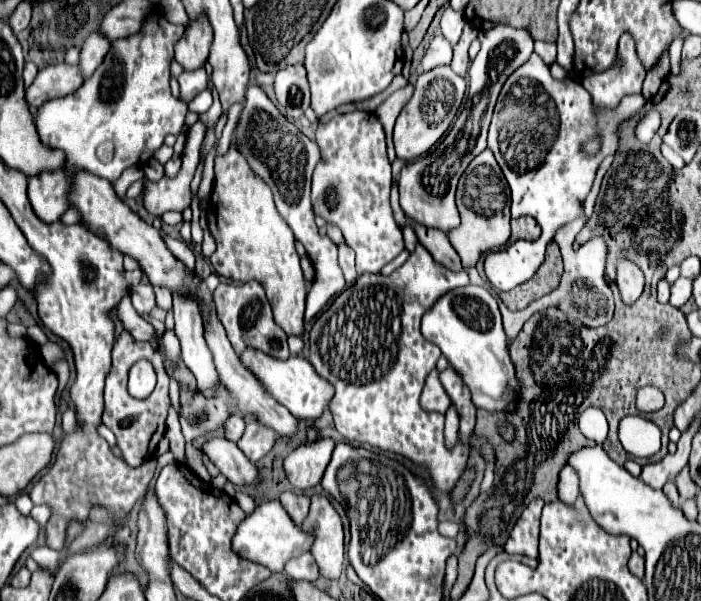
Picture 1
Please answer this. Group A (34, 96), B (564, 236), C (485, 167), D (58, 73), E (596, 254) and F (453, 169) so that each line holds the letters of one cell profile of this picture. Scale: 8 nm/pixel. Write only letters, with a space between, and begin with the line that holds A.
A D
B E
C
F

